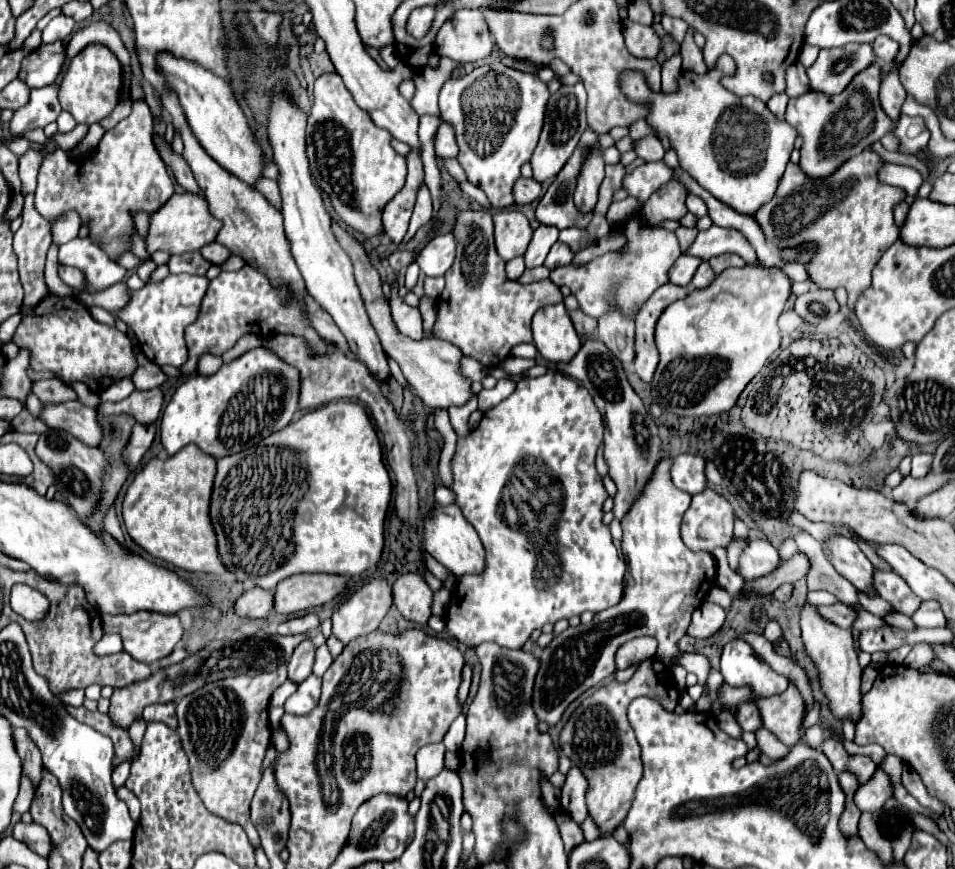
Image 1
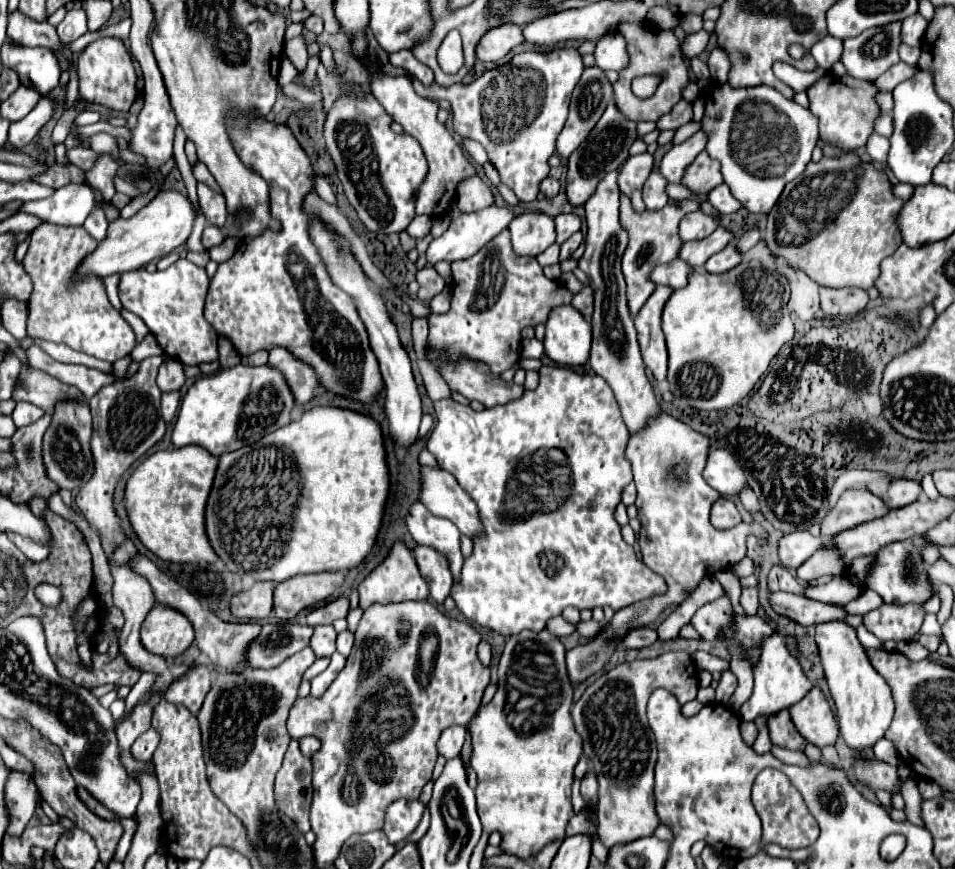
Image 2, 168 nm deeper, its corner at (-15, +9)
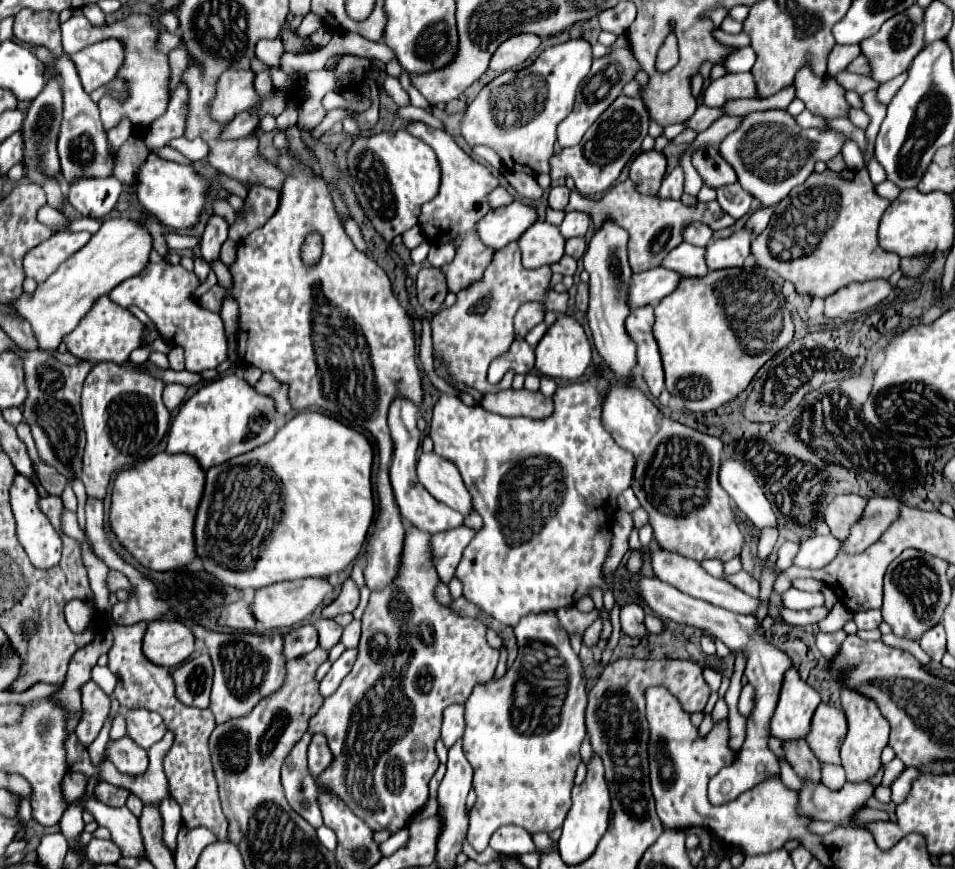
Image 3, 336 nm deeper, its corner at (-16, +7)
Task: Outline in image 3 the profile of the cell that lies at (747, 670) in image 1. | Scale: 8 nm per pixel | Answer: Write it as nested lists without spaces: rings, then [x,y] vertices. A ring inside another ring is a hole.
[[[792,666],[786,672],[780,700],[772,718],[772,736],[776,736],[780,742],[806,738],[818,704],[820,694],[802,682]]]

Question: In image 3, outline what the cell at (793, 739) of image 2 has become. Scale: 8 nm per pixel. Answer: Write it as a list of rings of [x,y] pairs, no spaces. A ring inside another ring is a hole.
[[[794,740],[792,744],[784,744],[786,758],[792,764],[794,772],[800,776],[802,782],[820,782],[822,764],[816,760],[814,752],[808,748],[806,740]]]

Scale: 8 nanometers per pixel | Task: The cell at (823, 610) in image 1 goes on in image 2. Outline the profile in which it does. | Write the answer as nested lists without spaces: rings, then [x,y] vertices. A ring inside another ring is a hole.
[[[773,592],[769,596],[769,600],[777,614],[789,616],[791,620],[795,620],[803,626],[847,618],[847,612],[843,606],[825,604],[819,600],[811,600],[807,596],[797,596],[797,594],[789,594],[789,592]]]

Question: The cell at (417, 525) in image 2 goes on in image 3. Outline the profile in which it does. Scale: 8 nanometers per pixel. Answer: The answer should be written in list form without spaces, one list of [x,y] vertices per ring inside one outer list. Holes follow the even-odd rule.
[[[396,398],[390,406],[388,412],[388,424],[390,424],[390,434],[394,440],[394,458],[392,458],[392,466],[390,466],[390,480],[392,480],[392,488],[394,488],[394,496],[400,508],[402,518],[406,518],[410,524],[414,524],[416,528],[436,534],[436,532],[444,532],[450,528],[456,528],[464,522],[464,516],[460,516],[460,512],[448,508],[446,504],[440,504],[436,498],[432,498],[426,488],[420,484],[418,476],[416,476],[416,452],[418,452],[418,444],[420,444],[420,430],[416,428],[416,418],[418,418],[418,408],[406,400],[406,398]]]

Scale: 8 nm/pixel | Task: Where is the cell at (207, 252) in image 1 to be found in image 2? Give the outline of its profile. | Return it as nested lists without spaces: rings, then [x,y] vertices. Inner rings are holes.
[[[211,224],[205,228],[205,232],[203,232],[203,246],[205,246],[205,248],[219,246],[223,240],[225,240],[225,234],[223,234],[221,228],[211,226]]]

